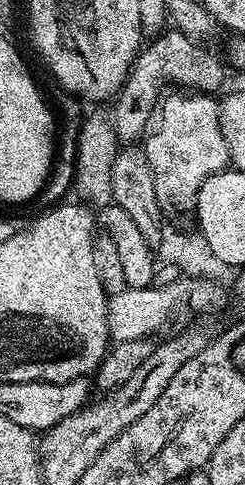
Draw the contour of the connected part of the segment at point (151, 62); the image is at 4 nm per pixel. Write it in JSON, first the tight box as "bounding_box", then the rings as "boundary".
{"bounding_box":[113,28,224,143],"boundary":[[[171,28],[154,40],[148,41],[140,49],[131,73],[127,75],[127,81],[123,83],[122,90],[113,102],[115,105],[113,125],[116,139],[120,143],[138,143],[148,133],[153,122],[153,115],[160,105],[161,95],[168,89],[167,82],[184,82],[187,85],[184,87],[194,88],[204,94],[216,93],[215,89],[223,82],[224,59],[222,57],[219,59],[213,51],[206,50],[203,46],[206,45],[185,36],[180,30]]]}

